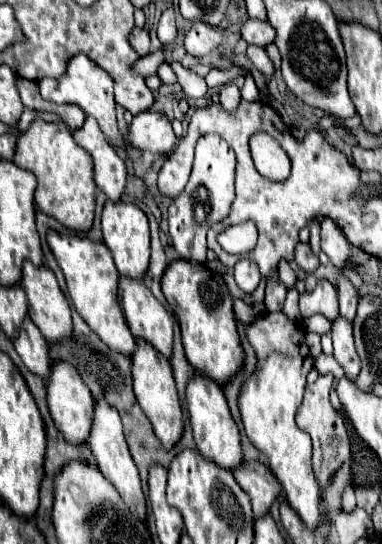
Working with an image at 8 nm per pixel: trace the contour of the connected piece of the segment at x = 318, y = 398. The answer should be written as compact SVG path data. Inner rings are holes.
M319 375L315 383L307 383L295 421L313 439L313 471L323 489L323 507L327 507L327 513L333 517L341 511L343 487L351 483L351 449L349 449L349 435L345 421L329 401L331 387L333 387L333 375Z

